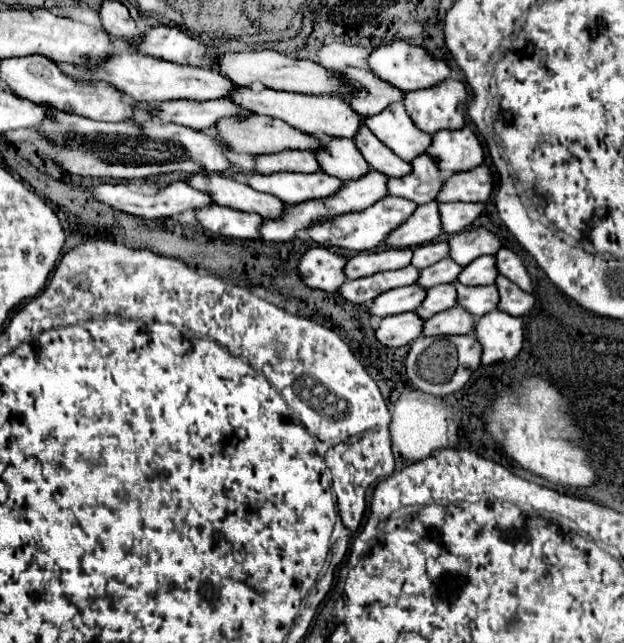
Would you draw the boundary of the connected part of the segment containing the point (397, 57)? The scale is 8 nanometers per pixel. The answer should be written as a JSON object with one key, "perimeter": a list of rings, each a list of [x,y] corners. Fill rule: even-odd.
{"perimeter":[[[395,40],[391,46],[381,46],[379,50],[375,50],[369,56],[369,66],[379,78],[401,88],[403,92],[429,88],[429,86],[439,84],[441,80],[447,80],[451,76],[451,66],[445,60],[431,56],[423,44],[417,46],[417,44],[407,42],[407,40]]]}

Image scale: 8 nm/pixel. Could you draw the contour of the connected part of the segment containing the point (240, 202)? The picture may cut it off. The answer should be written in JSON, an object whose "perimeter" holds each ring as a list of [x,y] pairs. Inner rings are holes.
{"perimeter":[[[197,174],[187,178],[187,182],[193,188],[207,192],[219,206],[229,206],[243,212],[255,212],[261,214],[263,218],[281,216],[281,208],[285,208],[285,204],[277,200],[277,196],[257,192],[247,184],[241,184],[223,174]]]}

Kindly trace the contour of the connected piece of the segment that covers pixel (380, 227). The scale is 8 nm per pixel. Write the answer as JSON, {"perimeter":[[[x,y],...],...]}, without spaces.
{"perimeter":[[[385,196],[383,200],[375,202],[371,208],[363,210],[363,212],[355,212],[355,214],[345,214],[345,216],[337,216],[331,220],[325,220],[321,224],[315,224],[313,228],[307,230],[309,238],[321,246],[341,246],[341,248],[349,248],[355,252],[369,252],[369,250],[377,250],[377,246],[385,244],[385,238],[389,236],[389,232],[397,230],[401,226],[401,222],[405,222],[411,212],[417,210],[417,204],[413,204],[411,200],[399,198],[399,196]]]}

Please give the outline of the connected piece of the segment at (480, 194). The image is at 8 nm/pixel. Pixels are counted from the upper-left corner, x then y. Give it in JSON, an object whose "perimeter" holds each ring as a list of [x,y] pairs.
{"perimeter":[[[487,164],[453,174],[437,198],[465,198],[465,202],[487,202],[495,188],[495,176]]]}

